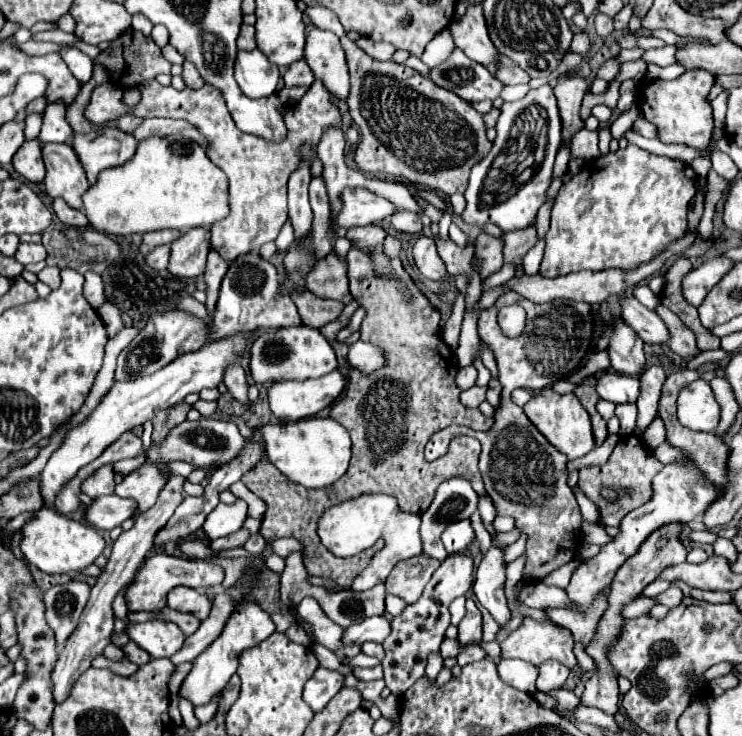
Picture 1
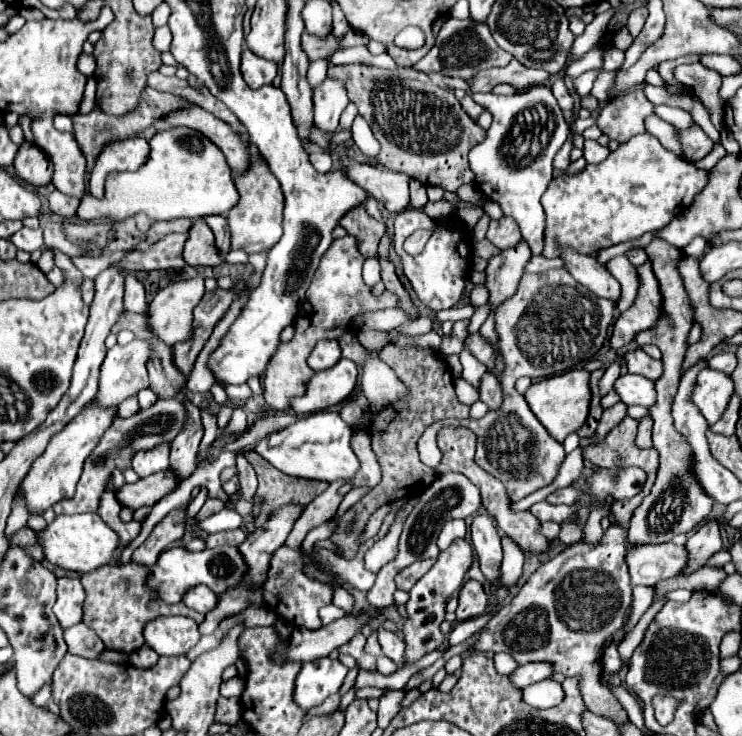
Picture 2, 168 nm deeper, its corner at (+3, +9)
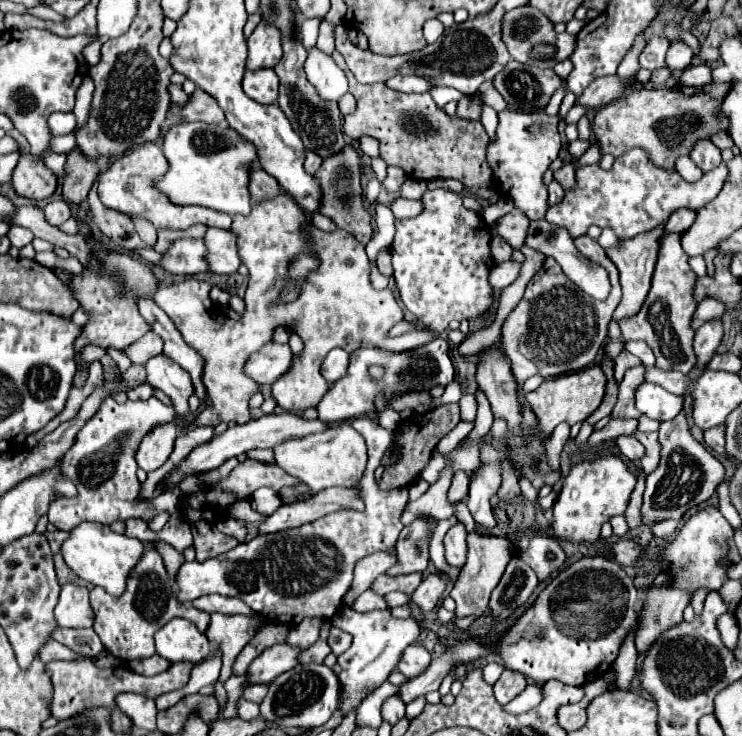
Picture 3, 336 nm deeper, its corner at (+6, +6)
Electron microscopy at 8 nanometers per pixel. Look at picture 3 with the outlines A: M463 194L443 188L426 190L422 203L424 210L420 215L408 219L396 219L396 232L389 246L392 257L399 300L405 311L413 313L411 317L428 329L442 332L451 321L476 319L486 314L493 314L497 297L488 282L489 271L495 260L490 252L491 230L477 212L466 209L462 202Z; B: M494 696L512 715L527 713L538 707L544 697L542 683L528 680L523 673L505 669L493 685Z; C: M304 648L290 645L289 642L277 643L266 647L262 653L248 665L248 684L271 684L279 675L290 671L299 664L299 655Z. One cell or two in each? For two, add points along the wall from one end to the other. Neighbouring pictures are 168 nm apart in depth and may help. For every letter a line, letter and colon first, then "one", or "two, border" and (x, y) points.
A: one
B: two, border (529, 681), (522, 690), (503, 705)
C: one

